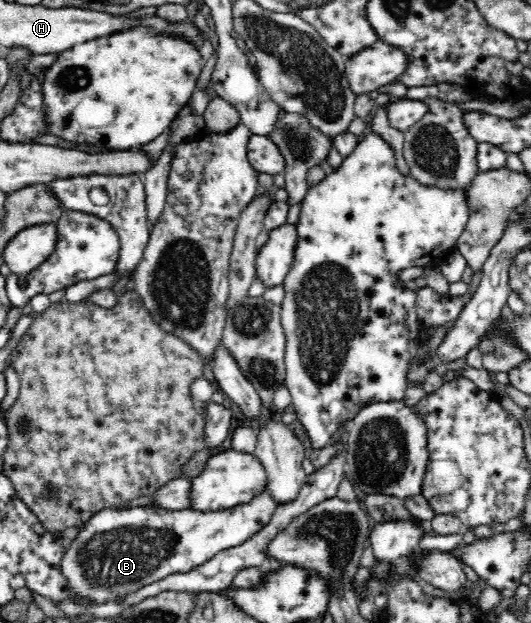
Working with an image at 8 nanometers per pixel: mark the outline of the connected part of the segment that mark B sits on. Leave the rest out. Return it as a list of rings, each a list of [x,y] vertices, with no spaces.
[[[262,489],[261,493],[254,495],[247,503],[237,504],[232,508],[216,512],[194,512],[187,508],[182,510],[164,510],[163,508],[156,508],[151,505],[128,507],[126,509],[102,509],[89,518],[76,538],[71,542],[70,546],[66,548],[66,554],[64,554],[64,560],[62,560],[62,569],[73,588],[73,592],[75,592],[77,596],[90,598],[100,605],[106,602],[112,602],[112,600],[118,600],[118,596],[126,596],[126,594],[130,594],[130,592],[134,592],[134,590],[140,590],[140,587],[146,586],[146,584],[152,584],[152,582],[156,582],[156,580],[163,580],[166,576],[172,574],[186,574],[186,572],[190,572],[190,570],[202,566],[202,564],[214,558],[219,552],[244,544],[246,540],[250,540],[252,536],[256,536],[262,528],[266,528],[266,525],[272,520],[272,516],[274,516],[274,512],[276,512],[277,506],[277,502],[270,496],[267,489]]]

